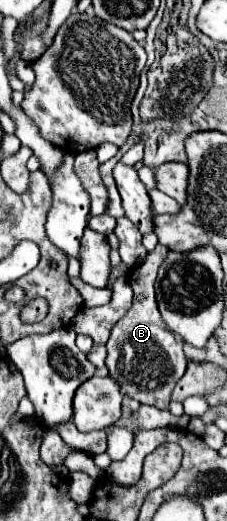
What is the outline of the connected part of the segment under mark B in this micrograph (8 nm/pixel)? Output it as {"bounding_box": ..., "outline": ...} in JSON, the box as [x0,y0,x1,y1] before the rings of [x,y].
{"bounding_box":[107,244,187,408],"outline":[[[157,244],[153,252],[147,254],[147,258],[131,268],[129,272],[129,284],[135,292],[133,304],[127,310],[127,314],[113,326],[111,338],[107,342],[107,368],[109,376],[125,388],[127,396],[141,404],[151,404],[157,408],[167,408],[169,406],[169,396],[177,384],[177,380],[185,374],[187,370],[187,358],[183,352],[183,340],[167,328],[163,322],[157,302],[155,302],[155,290],[153,282],[157,276],[157,270],[161,262],[165,260],[169,248],[163,244]]]}

